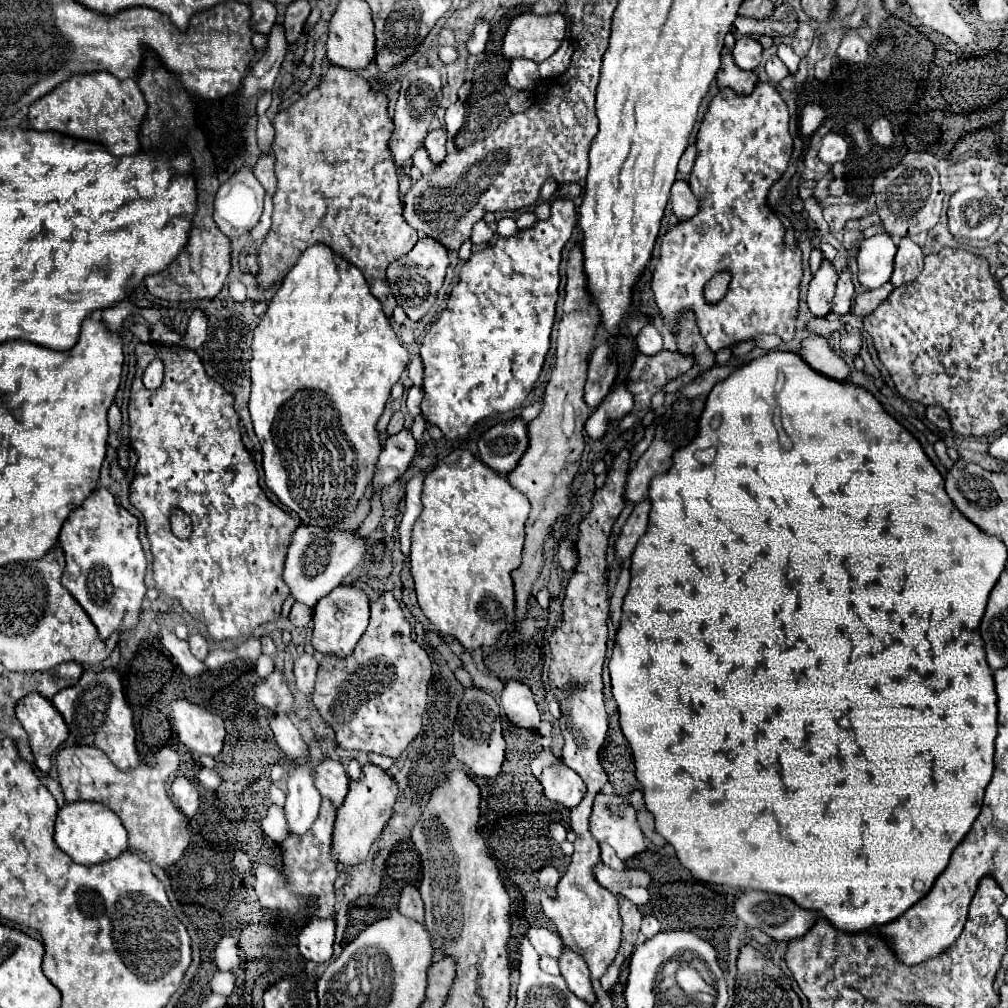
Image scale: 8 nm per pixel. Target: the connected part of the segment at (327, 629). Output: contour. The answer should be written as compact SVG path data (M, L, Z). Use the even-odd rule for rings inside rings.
M352 585L336 587L326 597L322 597L312 611L312 621L314 621L312 645L314 645L314 649L324 655L328 655L328 653L334 653L338 657L350 655L350 651L354 651L356 643L360 641L360 637L366 631L368 619L370 619L368 595L362 589L356 589Z

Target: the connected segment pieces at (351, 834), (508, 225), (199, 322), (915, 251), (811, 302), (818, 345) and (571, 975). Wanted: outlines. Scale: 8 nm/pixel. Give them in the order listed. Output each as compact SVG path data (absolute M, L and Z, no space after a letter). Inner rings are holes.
M372 763L362 767L360 779L350 783L350 791L348 791L348 795L336 815L332 855L338 863L342 863L346 867L354 867L356 863L360 863L368 855L370 845L380 835L380 831L384 829L386 821L392 815L396 795L398 795L398 785L388 771L384 771Z
M502 217L502 219L496 223L496 233L498 233L498 235L504 235L504 237L516 235L516 233L518 233L516 221L514 221L512 217Z
M194 311L194 315L190 317L190 323L188 323L188 331L186 331L186 337L184 337L184 343L192 349L198 349L204 339L206 339L206 329L208 329L208 317L204 311Z
M902 237L898 241L898 253L895 255L890 283L894 287L900 287L904 283L914 281L922 271L922 259L924 259L922 249L910 237Z
M822 259L820 269L816 271L814 279L810 281L808 299L806 299L808 307L814 315L828 315L830 313L830 305L832 305L838 277L840 277L840 273L836 271L834 263L828 259Z
M820 337L804 341L800 347L800 355L802 359L808 359L810 367L822 371L822 375L834 377L838 381L846 381L850 375L848 365L838 355L834 355L830 345L824 345L824 339Z
M564 947L558 963L560 963L560 973L566 979L570 991L576 993L580 999L588 999L588 1003L592 1005L596 1001L596 995L592 991L588 967L586 967L582 955L576 955L576 951Z

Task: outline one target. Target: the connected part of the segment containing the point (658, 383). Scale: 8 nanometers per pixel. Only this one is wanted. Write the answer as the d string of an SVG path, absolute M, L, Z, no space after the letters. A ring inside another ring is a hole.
M660 351L656 355L638 353L628 375L628 389L634 393L636 411L648 411L654 393L662 391L664 385L684 375L694 365L694 355L678 351Z

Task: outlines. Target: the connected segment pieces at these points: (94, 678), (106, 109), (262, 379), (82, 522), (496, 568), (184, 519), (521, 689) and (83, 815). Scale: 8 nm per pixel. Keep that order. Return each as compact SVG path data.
M100 669L100 671L84 671L80 681L72 687L58 691L52 699L52 705L60 711L70 733L76 737L76 743L94 745L112 759L112 763L120 771L130 771L140 765L140 757L136 751L136 731L132 723L132 709L128 707L122 681L116 669Z
M96 71L72 75L56 89L34 101L30 105L28 119L30 125L38 131L58 131L78 139L100 141L112 155L124 157L134 155L140 147L138 129L144 113L146 113L144 95L132 77L120 81L106 71Z
M314 243L308 247L296 265L288 271L284 277L280 289L276 295L268 301L268 309L260 317L258 327L254 329L254 341L252 341L252 361L250 361L250 373L252 373L252 395L250 395L250 413L252 413L252 423L254 423L254 433L262 445L262 467L266 475L266 485L268 489L294 513L300 515L300 519L308 525L322 525L322 527L334 527L342 523L358 505L360 497L366 493L370 479L374 475L378 451L380 451L380 441L376 433L376 421L380 419L384 405L390 397L392 385L400 379L408 365L408 351L400 345L394 325L390 317L384 315L380 301L370 293L370 287L352 263L348 263L344 257L334 253L328 245L324 243Z
M96 489L90 499L86 499L86 505L66 519L60 531L60 545L66 557L62 585L88 613L98 635L108 639L112 633L134 633L140 625L148 565L138 539L138 519L120 507L110 491Z
M456 449L426 475L422 505L424 511L414 525L410 551L414 591L420 609L438 631L450 633L466 649L494 645L514 617L514 587L510 573L522 561L524 523L530 511L528 499L510 487L506 477L486 467L468 449Z
M176 509L176 511L172 513L170 521L172 521L172 531L174 531L176 537L180 537L180 539L188 539L188 537L190 537L192 525L190 525L190 517L188 517L184 511Z
M508 681L502 691L502 709L506 717L520 727L538 729L540 725L540 711L534 701L534 695L526 683Z
M96 801L64 803L58 809L54 841L68 857L72 857L76 863L82 863L82 865L110 861L128 849L126 829L122 827L118 815L112 809L108 809Z

